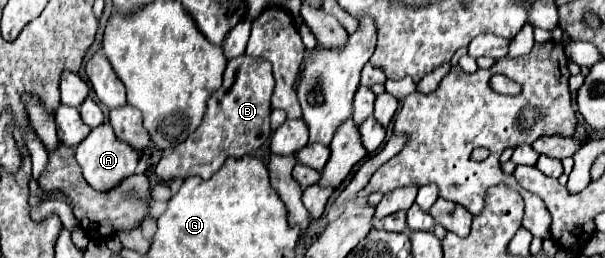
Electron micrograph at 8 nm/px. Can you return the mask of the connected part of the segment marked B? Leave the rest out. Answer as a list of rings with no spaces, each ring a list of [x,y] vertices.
[[[247,54],[229,60],[223,74],[223,86],[207,100],[207,114],[203,118],[203,124],[195,130],[193,136],[189,136],[183,144],[175,146],[173,152],[161,158],[157,164],[157,176],[165,182],[173,178],[189,178],[191,174],[209,180],[211,174],[217,172],[229,156],[241,158],[259,150],[271,134],[269,100],[273,86],[275,80],[267,60]]]

